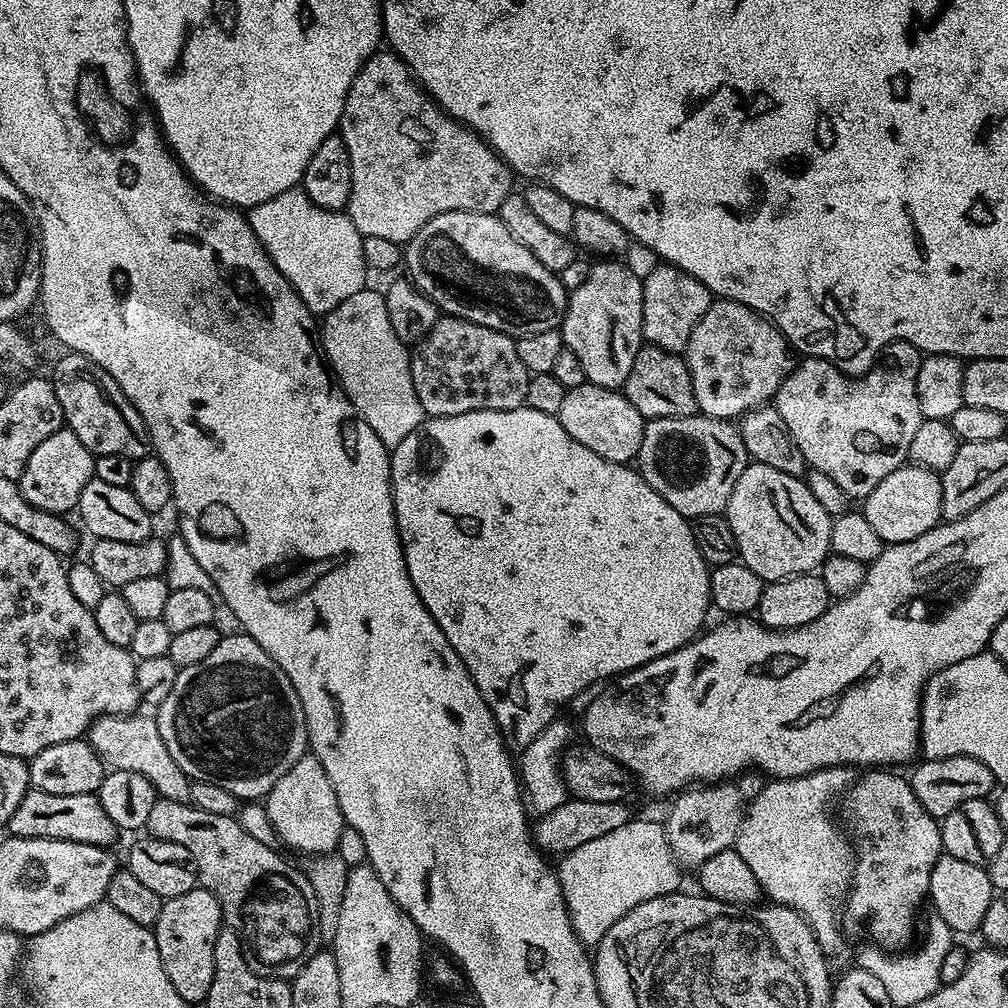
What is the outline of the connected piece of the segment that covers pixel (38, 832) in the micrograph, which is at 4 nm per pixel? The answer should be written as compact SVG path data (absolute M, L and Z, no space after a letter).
M32 788L18 802L18 810L8 820L7 831L13 836L46 838L47 840L69 840L93 844L103 848L115 845L118 830L114 822L102 810L99 795L96 794L46 794Z

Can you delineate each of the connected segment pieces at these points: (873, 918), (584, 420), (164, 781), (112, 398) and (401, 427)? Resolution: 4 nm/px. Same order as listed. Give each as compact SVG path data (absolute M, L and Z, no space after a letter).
M868 770L865 772L868 773L866 773L861 780L859 777L842 797L842 805L844 804L844 820L842 819L842 824L846 829L847 835L850 837L851 843L854 845L852 882L844 901L842 920L849 929L851 929L850 927L865 928L865 930L868 931L867 939L885 950L904 950L913 943L912 930L916 926L916 911L919 910L920 903L925 903L928 887L930 886L930 874L934 870L934 862L938 862L938 858L942 855L940 846L940 825L937 817L930 815L922 806L922 802L918 802L918 798L914 794L911 783L909 783L905 777L903 780L902 777L895 776L895 774L892 773L895 771L892 770Z
M587 382L577 388L570 388L566 398L562 398L562 410L558 418L574 442L582 442L586 450L594 450L594 454L610 462L628 464L635 461L642 446L646 417L638 414L636 407L624 397L623 391Z
M140 715L100 716L88 725L86 739L109 769L142 774L142 778L150 778L159 799L189 803L192 799L192 784L187 774L180 769L178 762L174 762L174 758L170 758L170 750L166 750L166 742L162 742L155 719L151 715Z
M68 352L57 362L50 379L54 394L58 394L58 406L62 406L65 425L78 434L82 446L86 446L93 456L122 455L135 462L149 455L148 431L138 410L134 410L126 394L118 390L118 382L114 382L102 366L76 352Z
M365 286L360 292L353 294L322 320L322 343L324 354L332 366L333 373L344 393L350 398L354 410L378 434L378 438L389 450L396 448L406 434L410 434L425 420L422 402L418 402L418 394L414 394L414 382L410 374L412 357L409 349L394 334L394 326L390 326L390 314L386 314L384 292L371 292Z

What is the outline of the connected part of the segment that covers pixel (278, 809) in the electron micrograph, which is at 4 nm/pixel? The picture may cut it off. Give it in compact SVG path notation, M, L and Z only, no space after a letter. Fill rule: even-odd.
M305 754L298 762L294 762L294 766L290 766L290 770L286 770L286 774L282 774L278 782L274 782L263 805L279 843L284 843L296 852L308 852L304 854L309 857L335 853L336 843L346 825L338 806L338 798L334 794L334 786L330 786L330 778L326 778L326 770L322 770L322 762L317 756Z

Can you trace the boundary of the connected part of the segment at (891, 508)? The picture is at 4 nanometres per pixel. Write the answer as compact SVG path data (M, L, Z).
M908 462L903 468L894 470L894 474L886 474L870 495L863 497L862 511L866 522L870 522L872 529L878 533L878 538L882 538L885 545L890 545L910 542L918 538L918 534L926 534L926 530L941 523L941 502L940 476L928 468Z

